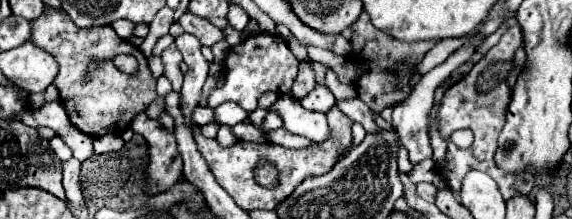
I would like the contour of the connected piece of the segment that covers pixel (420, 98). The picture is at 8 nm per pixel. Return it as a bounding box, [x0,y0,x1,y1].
[391,46,473,164]

